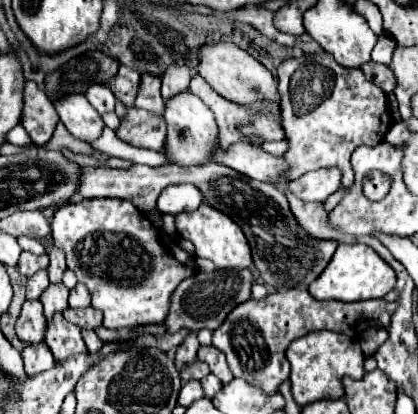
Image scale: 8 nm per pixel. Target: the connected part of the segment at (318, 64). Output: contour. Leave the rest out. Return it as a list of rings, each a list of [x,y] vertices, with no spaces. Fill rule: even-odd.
[[[324,51],[280,63],[278,91],[282,125],[290,143],[284,153],[284,161],[288,163],[284,181],[294,181],[304,173],[322,167],[338,167],[342,171],[342,187],[350,187],[354,183],[350,167],[352,151],[360,145],[382,143],[392,127],[386,93],[368,81],[360,69],[346,69]]]

